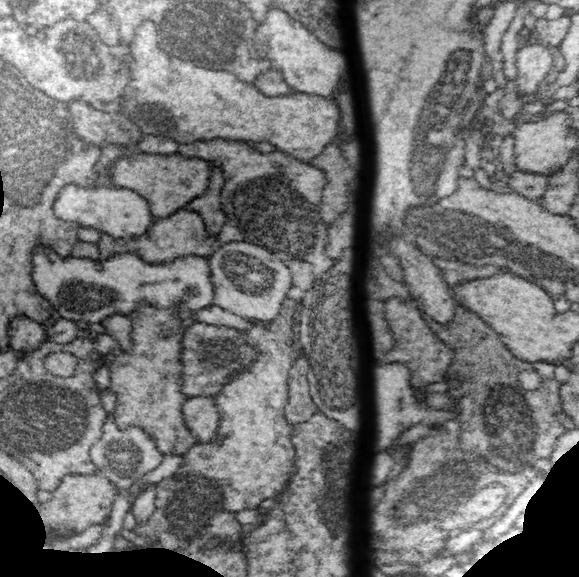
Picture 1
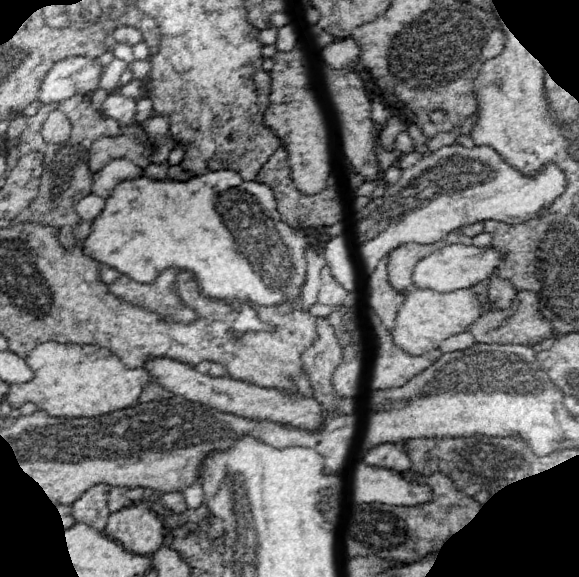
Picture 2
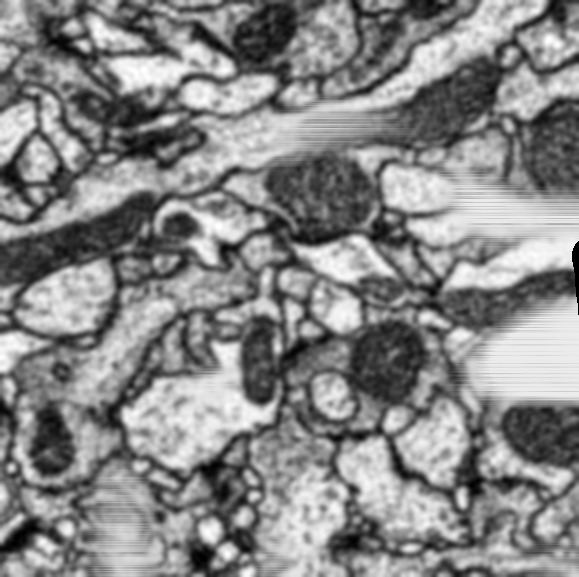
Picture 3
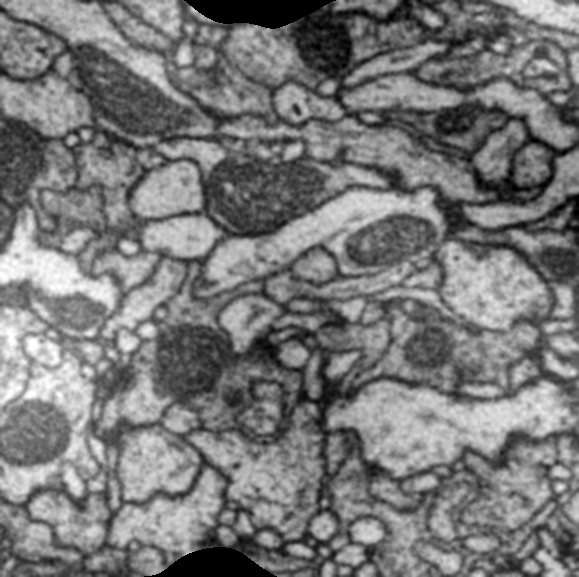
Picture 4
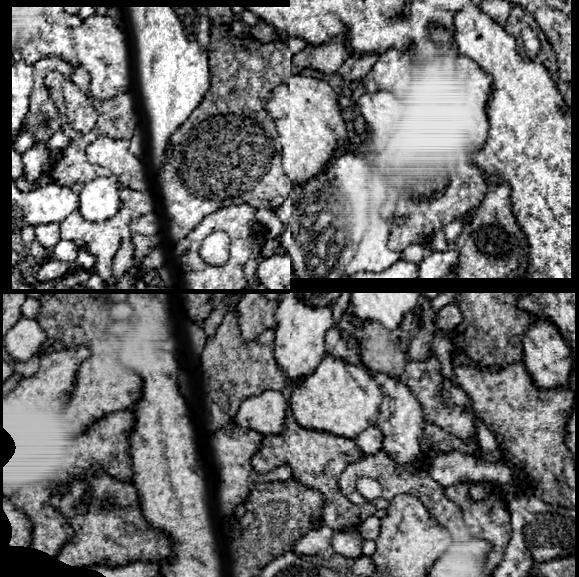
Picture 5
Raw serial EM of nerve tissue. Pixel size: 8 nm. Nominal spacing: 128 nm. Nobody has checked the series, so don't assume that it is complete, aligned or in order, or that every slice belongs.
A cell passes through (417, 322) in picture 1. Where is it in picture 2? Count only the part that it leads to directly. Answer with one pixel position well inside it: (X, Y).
(158, 294)

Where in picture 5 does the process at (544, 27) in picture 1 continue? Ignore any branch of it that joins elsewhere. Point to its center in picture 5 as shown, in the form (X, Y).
(496, 8)

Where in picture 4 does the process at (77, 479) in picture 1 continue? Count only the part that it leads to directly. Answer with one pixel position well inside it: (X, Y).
(87, 531)

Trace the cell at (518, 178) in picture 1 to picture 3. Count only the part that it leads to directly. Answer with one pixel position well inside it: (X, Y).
(38, 194)

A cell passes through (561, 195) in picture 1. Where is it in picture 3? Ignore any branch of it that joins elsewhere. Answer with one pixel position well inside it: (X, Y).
(8, 201)

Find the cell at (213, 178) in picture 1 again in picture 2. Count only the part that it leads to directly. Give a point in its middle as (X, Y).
(377, 294)

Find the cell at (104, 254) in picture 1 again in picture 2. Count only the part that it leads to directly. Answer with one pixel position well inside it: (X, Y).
(400, 261)

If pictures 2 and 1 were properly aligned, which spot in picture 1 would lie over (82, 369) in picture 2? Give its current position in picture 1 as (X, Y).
(493, 321)

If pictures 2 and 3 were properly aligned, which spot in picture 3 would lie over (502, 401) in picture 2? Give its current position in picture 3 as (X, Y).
(439, 82)

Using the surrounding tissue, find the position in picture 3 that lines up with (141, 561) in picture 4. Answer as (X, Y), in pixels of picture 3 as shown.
(437, 561)

